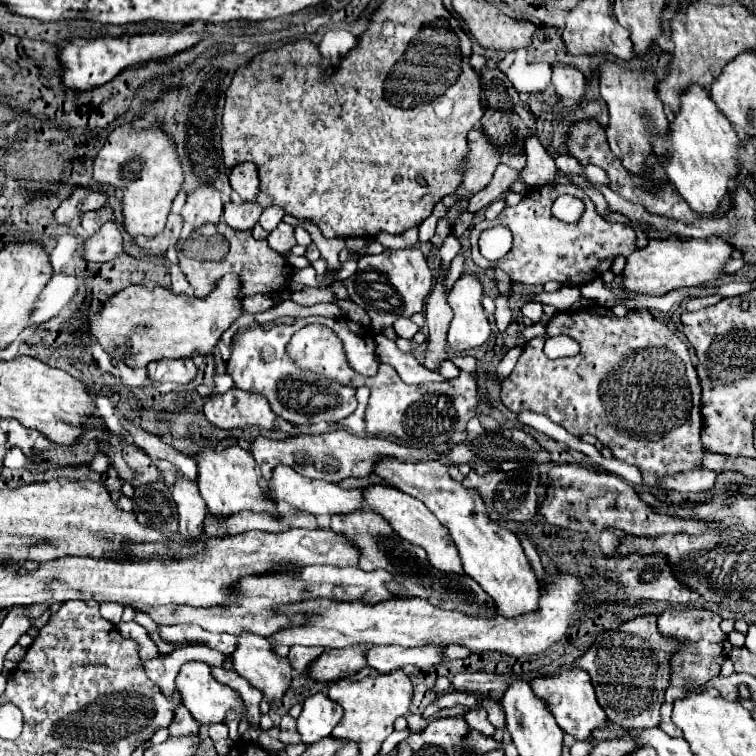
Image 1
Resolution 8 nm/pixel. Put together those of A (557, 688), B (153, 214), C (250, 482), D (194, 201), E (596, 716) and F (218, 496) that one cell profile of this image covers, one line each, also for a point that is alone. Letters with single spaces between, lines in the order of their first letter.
A E
B
C F
D

